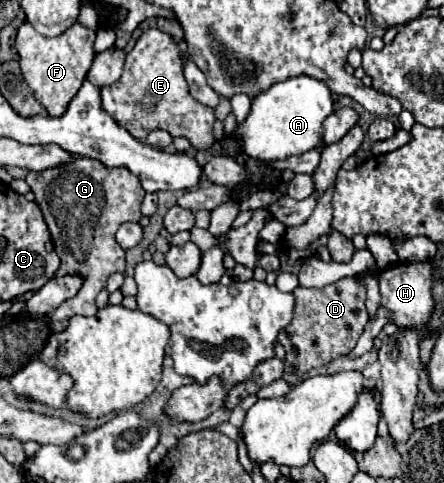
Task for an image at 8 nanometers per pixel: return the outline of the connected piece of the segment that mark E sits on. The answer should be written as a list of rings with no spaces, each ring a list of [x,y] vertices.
[[[158,29],[144,31],[134,49],[126,55],[122,77],[110,87],[102,87],[102,107],[138,141],[144,141],[154,129],[164,129],[172,137],[186,137],[192,147],[204,151],[214,143],[212,125],[216,117],[212,109],[204,107],[190,95],[180,59],[184,53],[184,41],[176,45],[170,35]]]

